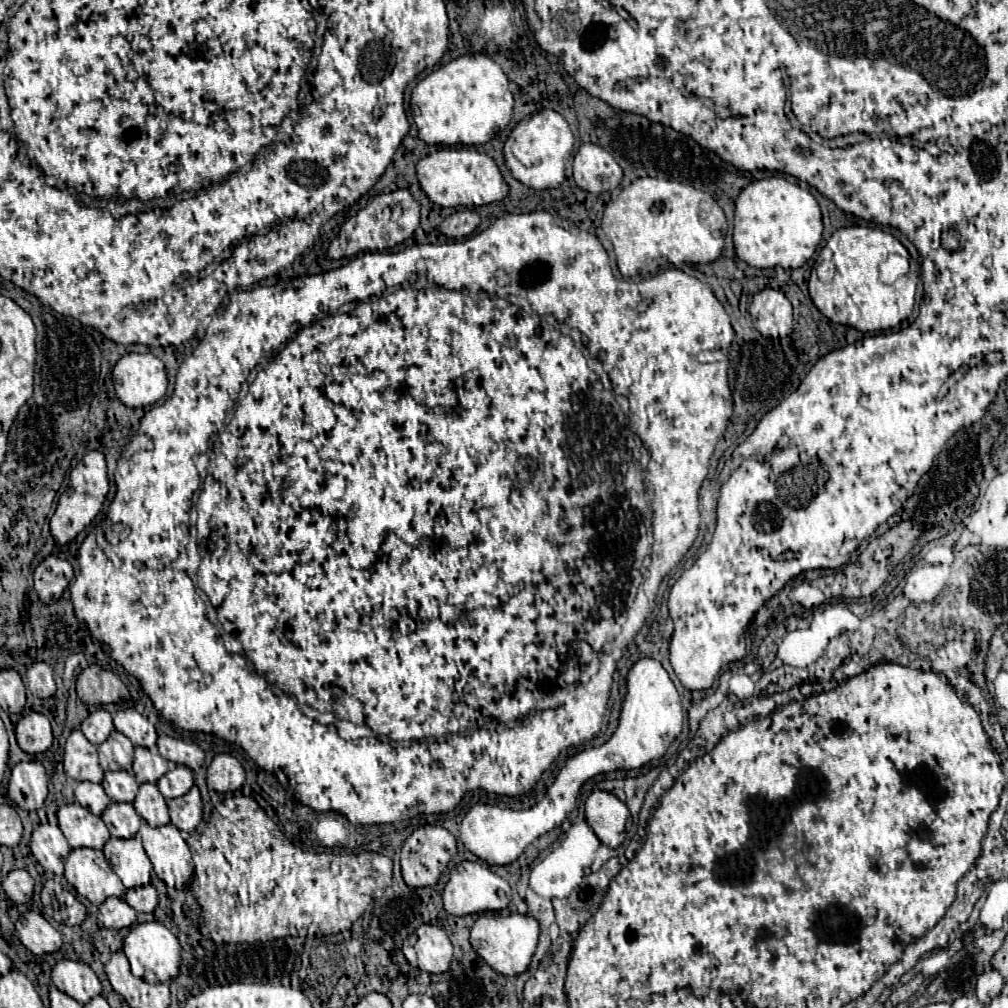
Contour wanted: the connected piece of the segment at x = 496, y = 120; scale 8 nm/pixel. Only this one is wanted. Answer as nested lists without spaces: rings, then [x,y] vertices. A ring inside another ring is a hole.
[[[483,53],[461,55],[417,83],[411,93],[411,113],[419,129],[419,139],[429,145],[481,145],[509,125],[513,115],[513,93],[509,91],[507,75],[493,59]]]

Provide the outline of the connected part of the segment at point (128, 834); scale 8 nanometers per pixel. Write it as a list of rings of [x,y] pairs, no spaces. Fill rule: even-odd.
[[[111,803],[105,813],[101,815],[107,829],[111,831],[111,837],[117,839],[131,839],[139,831],[141,817],[137,815],[135,807],[131,803]]]

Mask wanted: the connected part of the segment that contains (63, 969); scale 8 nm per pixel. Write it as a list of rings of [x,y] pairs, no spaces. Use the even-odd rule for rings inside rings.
[[[69,959],[59,961],[53,967],[51,981],[59,991],[67,993],[81,1005],[89,1003],[89,999],[93,999],[95,995],[101,995],[99,977],[95,975],[95,971],[89,965],[85,965],[81,961],[69,961]]]

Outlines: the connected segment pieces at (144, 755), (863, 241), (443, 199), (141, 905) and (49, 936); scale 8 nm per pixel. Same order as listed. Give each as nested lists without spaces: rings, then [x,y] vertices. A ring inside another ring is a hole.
[[[135,747],[135,761],[133,761],[133,777],[137,785],[143,783],[155,783],[165,775],[167,771],[167,759],[161,755],[153,755],[145,747]]]
[[[843,227],[833,233],[833,237],[827,241],[823,251],[819,253],[817,261],[833,261],[837,271],[831,283],[821,283],[811,273],[809,279],[809,295],[815,303],[815,307],[833,323],[849,325],[859,331],[883,331],[897,327],[903,319],[907,319],[913,311],[915,294],[920,280],[920,269],[910,272],[910,254],[891,233],[883,233],[879,227]]]
[[[443,147],[437,153],[423,157],[417,163],[417,179],[427,197],[441,207],[473,209],[479,205],[501,201],[509,193],[509,185],[503,181],[497,163],[489,155],[467,147]]]
[[[143,885],[143,887],[137,887],[137,889],[127,889],[125,901],[137,913],[151,913],[157,907],[159,897],[157,897],[157,891],[155,891],[153,885]]]
[[[27,911],[15,923],[15,929],[17,929],[17,937],[21,939],[21,943],[35,955],[55,953],[63,945],[61,933],[51,923],[47,923],[41,913]]]

